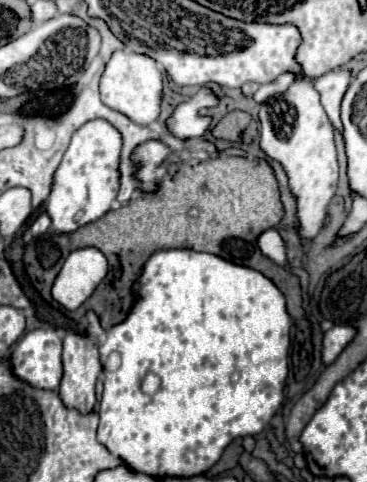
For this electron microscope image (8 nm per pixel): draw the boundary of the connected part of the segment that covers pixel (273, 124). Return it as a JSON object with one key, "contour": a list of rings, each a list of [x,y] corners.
{"contour":[[[311,79],[295,81],[285,93],[275,95],[273,99],[265,101],[259,111],[259,123],[261,123],[261,149],[267,153],[267,157],[279,161],[289,177],[289,191],[297,201],[297,213],[295,213],[297,231],[303,239],[315,239],[323,227],[327,205],[337,189],[339,165],[337,165],[337,153],[335,153],[335,143],[333,143],[333,125],[319,103],[319,93],[313,89]]]}

